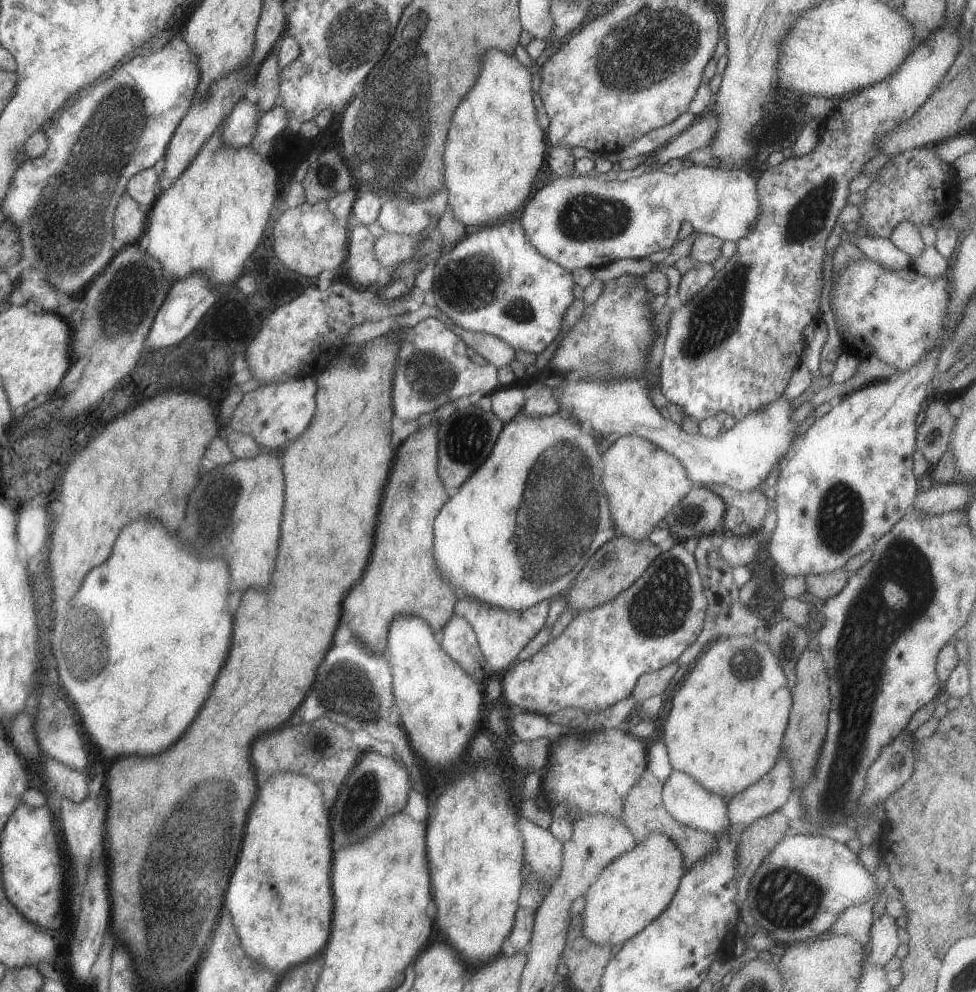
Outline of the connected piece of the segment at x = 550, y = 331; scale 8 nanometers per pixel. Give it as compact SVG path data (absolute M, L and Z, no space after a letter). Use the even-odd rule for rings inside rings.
M513 217L494 226L470 230L456 244L436 257L434 290L437 307L449 316L456 328L499 336L514 350L537 355L558 336L566 309L574 302L574 276L553 260L546 258L528 240L521 218Z

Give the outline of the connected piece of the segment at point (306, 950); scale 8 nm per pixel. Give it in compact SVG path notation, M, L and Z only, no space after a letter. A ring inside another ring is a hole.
M282 771L258 781L258 794L249 808L244 840L242 840L242 868L234 872L230 890L226 892L226 908L238 924L242 946L255 963L274 971L278 976L322 954L330 936L332 920L332 830L326 812L323 788L308 775ZM290 878L296 880L290 894Z

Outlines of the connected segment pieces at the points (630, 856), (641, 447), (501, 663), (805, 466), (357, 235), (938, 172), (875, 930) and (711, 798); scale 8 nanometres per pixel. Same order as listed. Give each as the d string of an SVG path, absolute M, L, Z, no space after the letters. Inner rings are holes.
M650 833L646 840L606 865L598 880L590 886L584 895L586 906L581 913L583 933L595 943L612 946L634 938L666 910L686 870L677 844L668 835Z
M638 435L618 438L604 452L602 463L601 483L608 496L611 519L618 534L629 536L635 541L648 537L667 512L693 489L692 481L687 477L680 460Z
M460 595L455 604L455 614L463 616L474 629L481 653L484 655L492 674L501 675L514 662L517 662L520 651L540 632L542 627L544 628L550 603L543 600L526 610L515 611L491 607L470 595Z
M941 346L938 349L932 349L926 355L926 358L923 358L918 364L915 364L907 371L901 373L897 372L895 376L889 379L879 379L868 384L862 384L862 386L854 390L853 393L842 393L833 402L832 409L823 417L819 419L816 418L814 424L812 424L798 440L796 450L792 452L791 459L786 463L786 466L782 468L779 474L778 483L775 486L777 496L771 506L777 514L777 526L771 532L768 550L770 550L770 554L772 554L770 558L774 560L775 569L780 573L780 576L784 578L788 576L807 577L809 574L829 573L844 567L846 562L855 554L866 550L866 548L872 549L873 544L881 536L884 536L898 520L911 510L915 503L915 498L919 495L921 490L918 482L916 482L917 476L914 475L912 471L912 454L914 454L916 449L915 444L917 439L916 416L918 416L918 412L920 412L920 408L922 408L922 402L924 402L924 400L929 400L929 389L932 379L935 376L937 352L940 349Z
M352 221L347 244L348 256L340 277L351 280L357 289L373 287L383 267L374 252L376 239L368 225Z
M920 147L910 149L900 154L893 155L891 160L887 162L883 168L878 170L875 181L866 189L864 205L860 207L862 218L858 221L860 231L866 235L874 235L888 239L890 233L901 222L913 222L918 228L922 225L930 225L929 221L934 216L943 216L949 210L949 202L947 200L946 191L950 180L954 178L950 172L951 166L943 163L935 155L935 149L928 147Z
M884 914L873 921L870 929L869 957L877 967L883 967L895 955L896 949L900 946L898 939L898 926L893 917Z
M672 771L665 783L663 783L662 800L669 815L683 825L698 829L718 838L727 833L730 826L727 812L728 805L724 797L708 792L695 778L682 771Z

